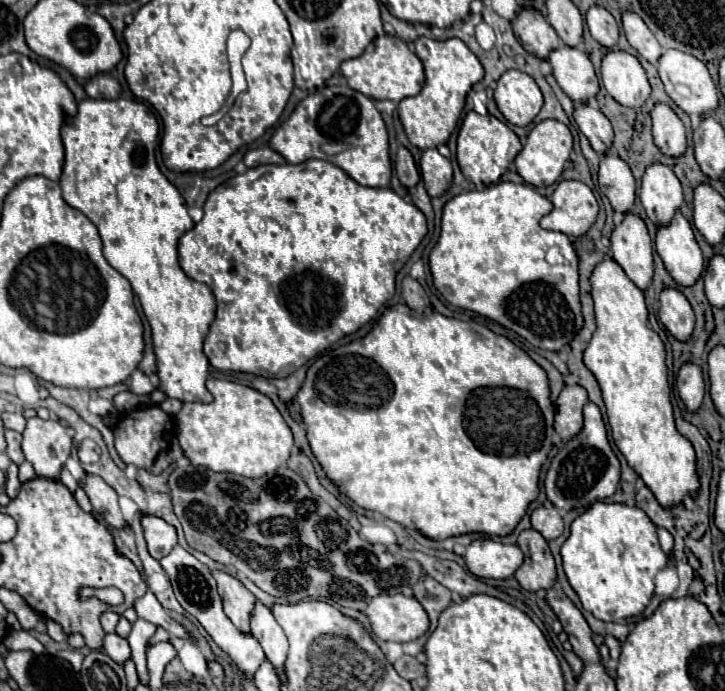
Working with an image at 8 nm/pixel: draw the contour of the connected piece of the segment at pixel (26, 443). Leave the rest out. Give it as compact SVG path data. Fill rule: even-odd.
M35 416L27 420L21 450L25 460L35 468L37 476L57 480L71 454L71 442L73 440L63 422L41 420Z

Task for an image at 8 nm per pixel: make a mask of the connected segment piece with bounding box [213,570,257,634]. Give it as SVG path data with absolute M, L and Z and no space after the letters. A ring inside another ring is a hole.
M215 570L213 578L217 580L225 614L239 632L249 634L249 620L251 620L251 612L255 610L257 598L237 578L229 576L227 572Z

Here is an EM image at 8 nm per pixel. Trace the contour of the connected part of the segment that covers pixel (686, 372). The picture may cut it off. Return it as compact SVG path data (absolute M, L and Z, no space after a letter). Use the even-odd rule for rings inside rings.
M685 364L677 374L677 390L689 412L699 410L705 394L705 382L701 368L695 364Z

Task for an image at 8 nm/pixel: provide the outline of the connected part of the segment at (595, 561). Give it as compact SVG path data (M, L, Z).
M595 502L571 522L571 534L561 546L563 570L583 608L603 622L623 622L639 616L655 590L655 576L667 566L667 554L657 540L657 526L637 506Z

